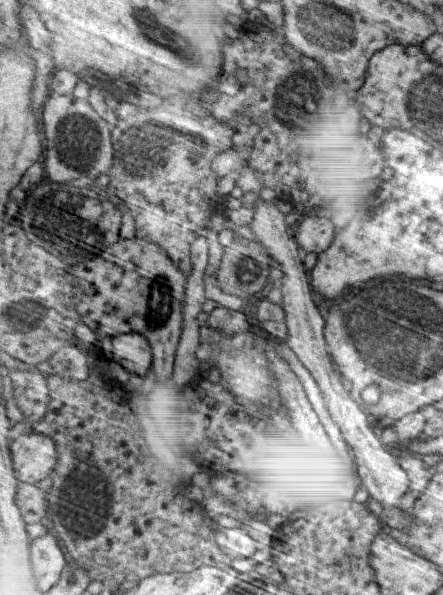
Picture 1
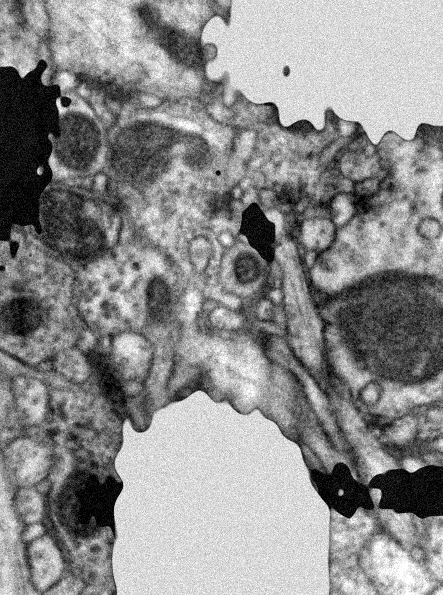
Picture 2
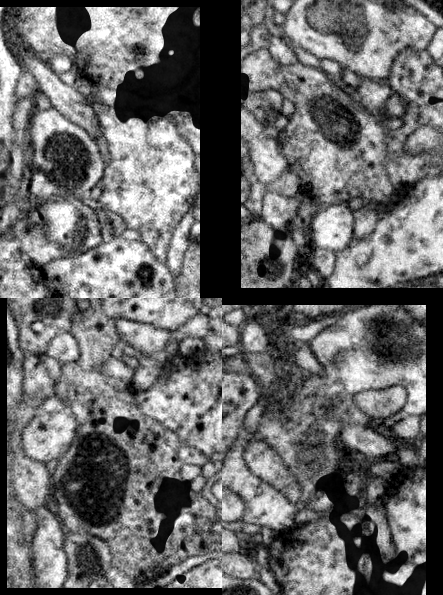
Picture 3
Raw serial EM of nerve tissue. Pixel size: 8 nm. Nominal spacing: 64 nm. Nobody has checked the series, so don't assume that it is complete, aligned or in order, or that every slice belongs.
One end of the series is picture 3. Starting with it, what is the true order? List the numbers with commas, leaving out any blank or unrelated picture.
3, 1, 2

